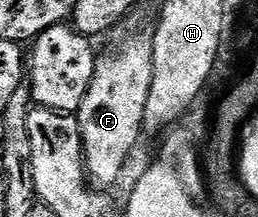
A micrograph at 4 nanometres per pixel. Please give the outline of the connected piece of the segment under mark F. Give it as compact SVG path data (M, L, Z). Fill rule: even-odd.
M136 33L133 37L124 37L113 49L101 52L96 59L94 79L90 79L90 91L82 99L82 107L75 113L76 122L80 125L80 138L84 141L84 168L97 186L108 187L120 177L128 156L136 149L142 138L146 99L150 99L152 86L152 33Z

